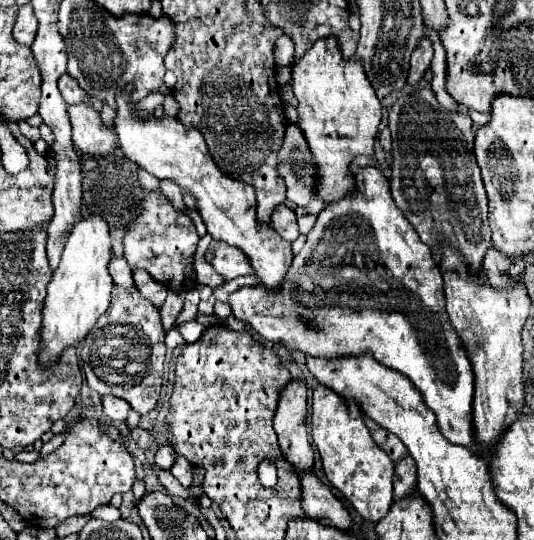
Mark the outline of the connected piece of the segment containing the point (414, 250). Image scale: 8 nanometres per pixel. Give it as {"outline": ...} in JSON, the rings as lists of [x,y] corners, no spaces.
{"outline":[[[361,168],[357,172],[357,192],[349,194],[347,198],[343,198],[343,202],[335,202],[335,206],[327,206],[319,216],[315,226],[311,228],[311,232],[307,234],[307,242],[303,246],[303,250],[295,256],[291,268],[287,270],[287,276],[281,282],[279,290],[267,290],[265,286],[255,286],[255,288],[241,288],[237,292],[233,292],[229,296],[229,304],[233,310],[233,316],[237,320],[243,320],[245,324],[249,324],[257,334],[261,334],[265,340],[269,342],[279,342],[283,346],[287,346],[289,350],[297,350],[315,358],[345,358],[345,356],[359,356],[369,352],[377,362],[381,362],[383,366],[397,370],[401,374],[405,374],[415,388],[423,394],[425,404],[435,412],[437,416],[437,424],[441,434],[453,442],[453,444],[463,444],[467,448],[471,448],[473,452],[477,452],[475,446],[475,438],[473,438],[473,422],[471,422],[471,402],[473,402],[473,370],[471,370],[471,362],[467,358],[465,348],[461,346],[459,336],[455,334],[445,310],[445,298],[443,298],[443,278],[441,278],[441,270],[437,266],[437,262],[433,260],[431,250],[427,250],[427,246],[423,246],[423,242],[419,240],[419,236],[415,234],[415,228],[403,218],[403,214],[399,214],[399,208],[395,206],[395,202],[391,202],[391,192],[389,192],[389,180],[383,176],[383,172],[379,168]]]}

